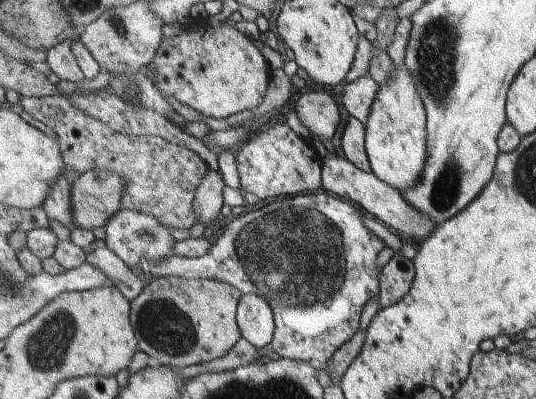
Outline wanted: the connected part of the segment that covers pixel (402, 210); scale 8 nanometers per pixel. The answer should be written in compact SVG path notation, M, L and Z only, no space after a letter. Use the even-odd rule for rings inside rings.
M330 154L322 159L323 188L326 191L358 204L366 215L370 214L376 217L389 227L400 232L400 234L405 234L412 238L420 238L421 236L426 239L435 230L434 222L414 209L409 202L406 202L400 190L378 178L376 173L366 173L365 170L360 170L346 156L340 158L340 156Z

